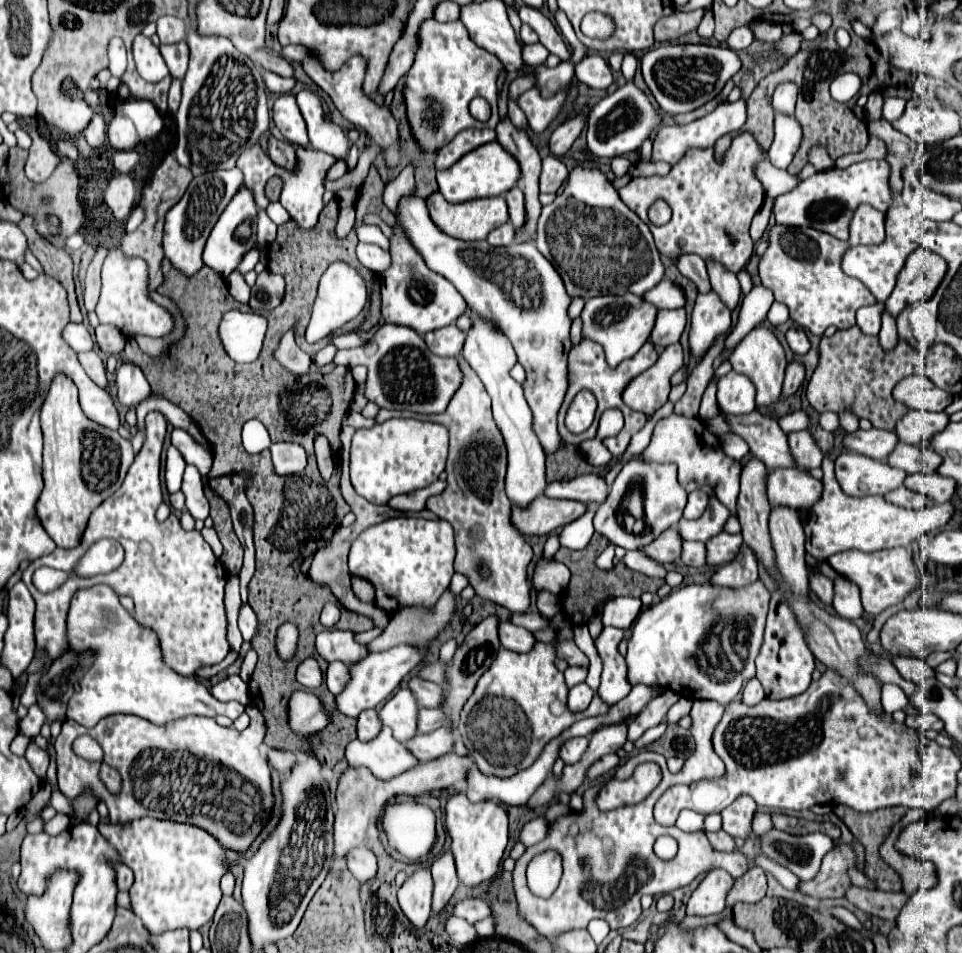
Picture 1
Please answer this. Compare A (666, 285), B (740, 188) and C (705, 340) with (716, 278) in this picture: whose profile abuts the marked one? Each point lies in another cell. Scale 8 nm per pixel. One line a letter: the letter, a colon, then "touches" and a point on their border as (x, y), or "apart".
A: apart
B: touches (721, 265)
C: touches (720, 300)

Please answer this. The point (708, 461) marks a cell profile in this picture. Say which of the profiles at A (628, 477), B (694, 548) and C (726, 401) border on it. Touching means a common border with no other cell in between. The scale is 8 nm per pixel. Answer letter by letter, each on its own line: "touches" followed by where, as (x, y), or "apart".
A: touches (666, 463)
B: apart
C: apart

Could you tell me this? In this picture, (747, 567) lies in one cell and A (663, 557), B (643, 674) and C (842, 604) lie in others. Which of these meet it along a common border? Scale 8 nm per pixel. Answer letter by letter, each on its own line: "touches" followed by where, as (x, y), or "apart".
A: apart
B: touches (732, 587)
C: apart

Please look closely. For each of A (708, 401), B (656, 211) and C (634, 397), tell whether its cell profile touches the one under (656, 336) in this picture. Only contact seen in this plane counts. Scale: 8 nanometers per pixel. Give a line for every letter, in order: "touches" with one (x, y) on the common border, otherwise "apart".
A: apart
B: apart
C: touches (669, 345)

